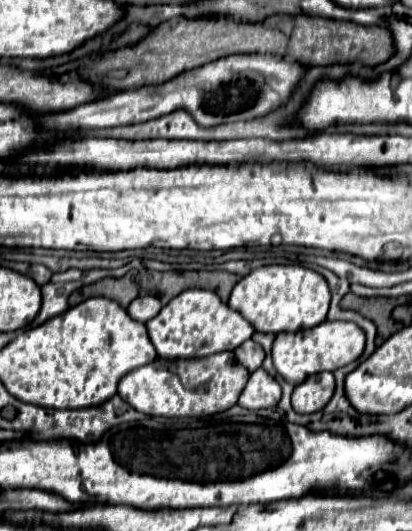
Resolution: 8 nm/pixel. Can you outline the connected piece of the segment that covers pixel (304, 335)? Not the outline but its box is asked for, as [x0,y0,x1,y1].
[273,322,365,384]

